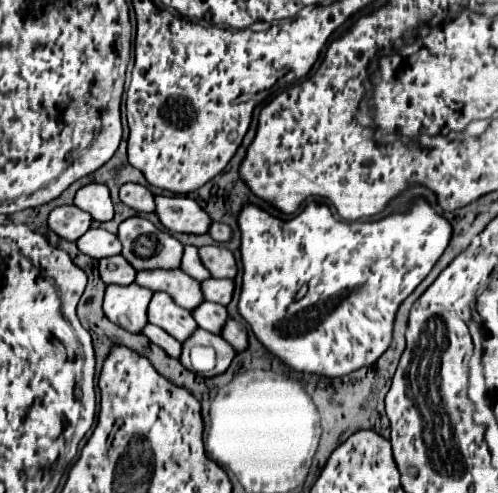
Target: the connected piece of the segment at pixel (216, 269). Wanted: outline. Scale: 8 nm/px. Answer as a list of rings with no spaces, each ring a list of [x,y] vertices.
[[[200,247],[198,253],[202,265],[210,271],[212,277],[236,277],[236,261],[226,247]]]

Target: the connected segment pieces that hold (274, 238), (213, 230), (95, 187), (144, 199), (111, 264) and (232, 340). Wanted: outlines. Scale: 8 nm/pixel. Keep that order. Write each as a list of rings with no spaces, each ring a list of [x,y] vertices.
[[[424,197],[412,199],[412,203],[410,203],[410,207],[406,211],[392,211],[390,215],[386,215],[386,217],[382,217],[378,221],[364,221],[364,223],[362,221],[354,221],[354,223],[340,221],[340,219],[336,219],[332,215],[328,205],[316,203],[316,201],[310,201],[302,209],[302,213],[298,213],[296,217],[292,217],[288,221],[272,217],[268,211],[260,209],[254,203],[244,203],[240,213],[238,213],[238,227],[240,227],[240,255],[242,255],[242,267],[244,267],[238,313],[250,325],[250,331],[254,333],[254,337],[276,359],[280,359],[284,365],[292,367],[294,371],[314,373],[314,375],[324,375],[324,377],[342,377],[342,375],[348,375],[348,373],[352,373],[356,369],[370,367],[370,365],[374,365],[378,361],[378,357],[390,347],[392,325],[394,325],[394,317],[396,317],[396,311],[398,311],[400,303],[424,281],[424,277],[430,273],[434,263],[440,259],[440,255],[444,253],[444,249],[448,247],[448,241],[452,237],[450,221],[446,217],[438,215]]]
[[[214,221],[214,223],[210,225],[210,231],[208,231],[208,235],[210,235],[214,241],[220,241],[220,243],[224,243],[224,241],[228,241],[228,239],[230,239],[232,231],[230,231],[230,227],[228,227],[228,225]]]
[[[90,183],[78,189],[74,205],[90,213],[94,221],[110,221],[114,217],[114,207],[110,201],[110,191],[106,185]]]
[[[124,183],[120,187],[120,201],[136,211],[144,211],[144,213],[154,211],[154,195],[150,193],[148,187],[138,183]]]
[[[112,255],[112,257],[100,259],[98,271],[106,285],[110,285],[110,283],[130,285],[134,281],[134,267],[122,255]]]
[[[228,319],[228,321],[226,321],[226,325],[224,325],[222,331],[220,331],[220,337],[226,339],[238,353],[244,351],[246,345],[248,345],[246,329],[244,329],[238,321],[234,321],[234,319]]]

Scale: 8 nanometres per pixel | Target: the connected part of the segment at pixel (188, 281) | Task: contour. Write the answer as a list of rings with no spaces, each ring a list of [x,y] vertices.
[[[148,269],[136,273],[136,283],[152,291],[166,291],[176,305],[192,311],[202,301],[200,283],[186,275],[182,269]]]

